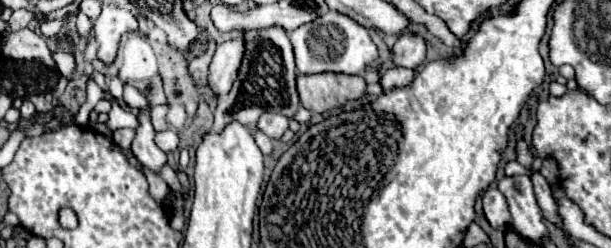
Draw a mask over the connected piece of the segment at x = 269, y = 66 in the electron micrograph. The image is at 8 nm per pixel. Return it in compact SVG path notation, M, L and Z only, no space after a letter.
M268 27L264 31L244 31L242 35L244 41L244 57L242 57L242 67L238 71L238 79L234 81L230 93L226 97L222 97L218 101L218 107L214 111L214 125L212 131L222 131L226 123L230 123L232 119L244 123L244 125L256 125L258 117L268 111L268 113L278 113L278 115L286 115L290 119L290 129L294 133L298 133L300 123L294 119L300 99L298 99L298 91L296 91L296 67L294 67L294 53L292 53L292 43L286 35L286 31L282 31L282 27Z

